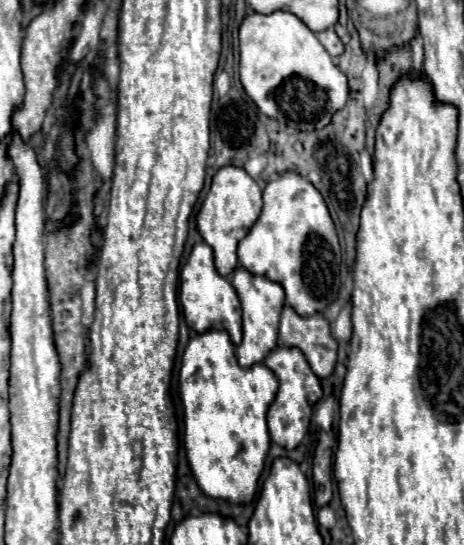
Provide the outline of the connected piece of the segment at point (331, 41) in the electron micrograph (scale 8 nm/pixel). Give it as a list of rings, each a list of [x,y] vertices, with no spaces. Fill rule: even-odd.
[[[330,27],[330,29],[326,29],[326,31],[320,31],[320,33],[316,33],[316,37],[318,37],[318,41],[324,45],[324,49],[332,55],[332,57],[338,57],[338,55],[342,55],[342,51],[344,51],[344,45],[342,45],[342,41],[340,41],[340,37],[336,35],[336,31]]]

